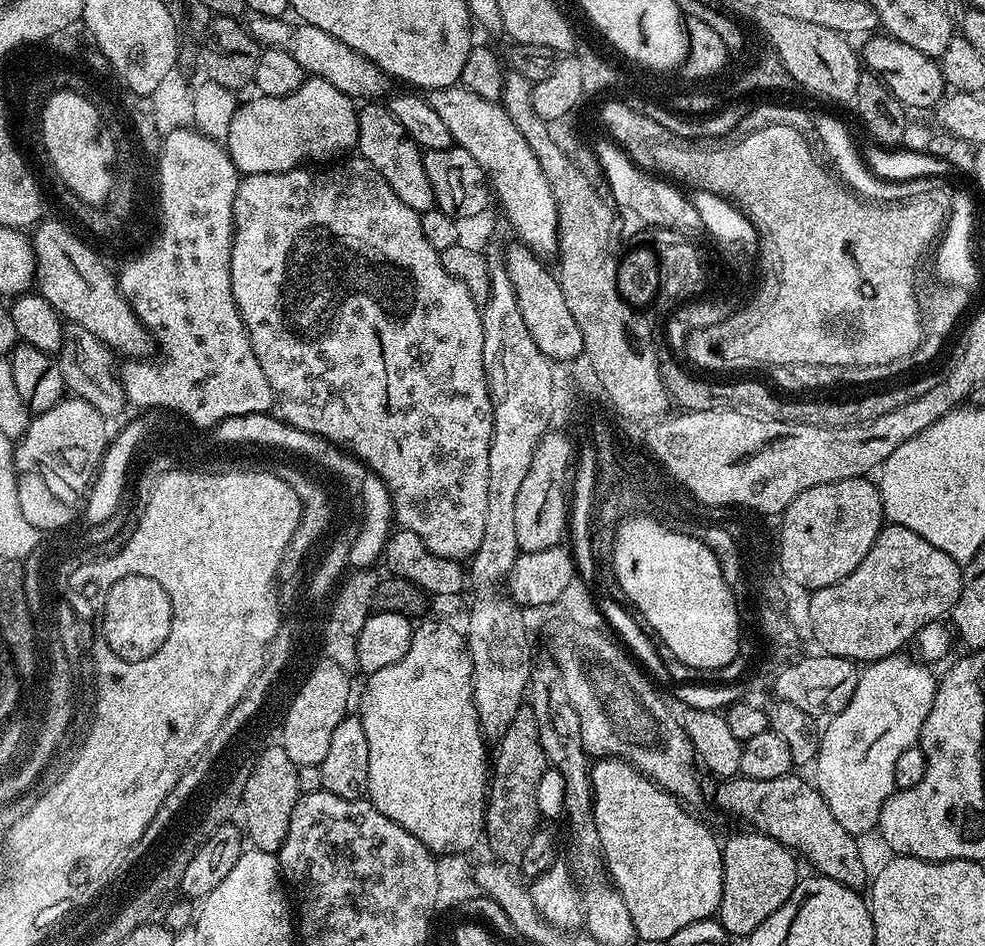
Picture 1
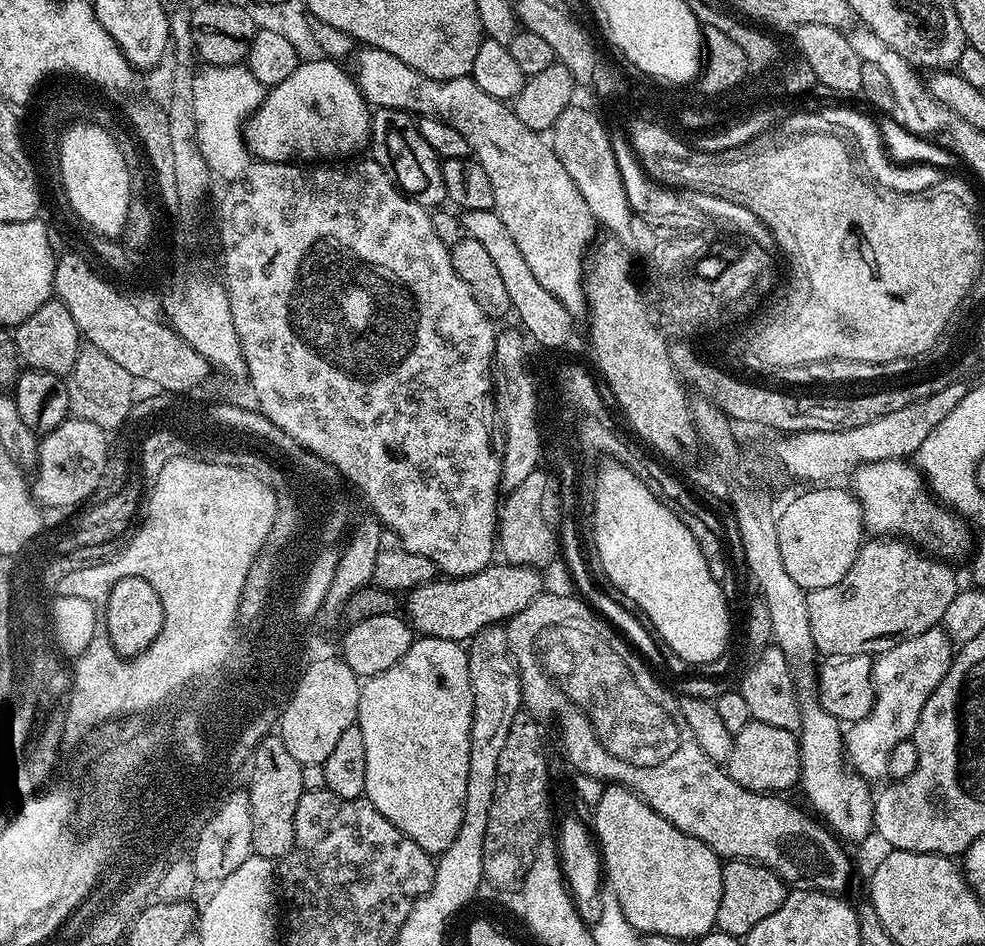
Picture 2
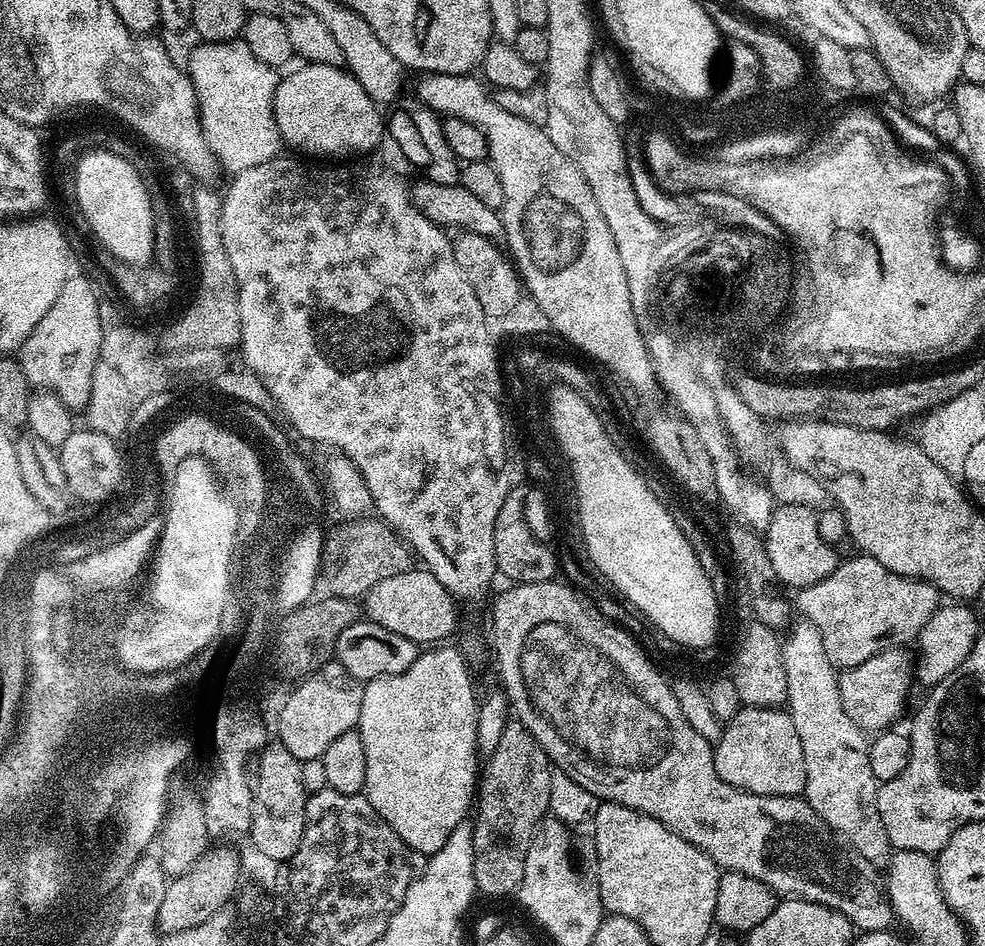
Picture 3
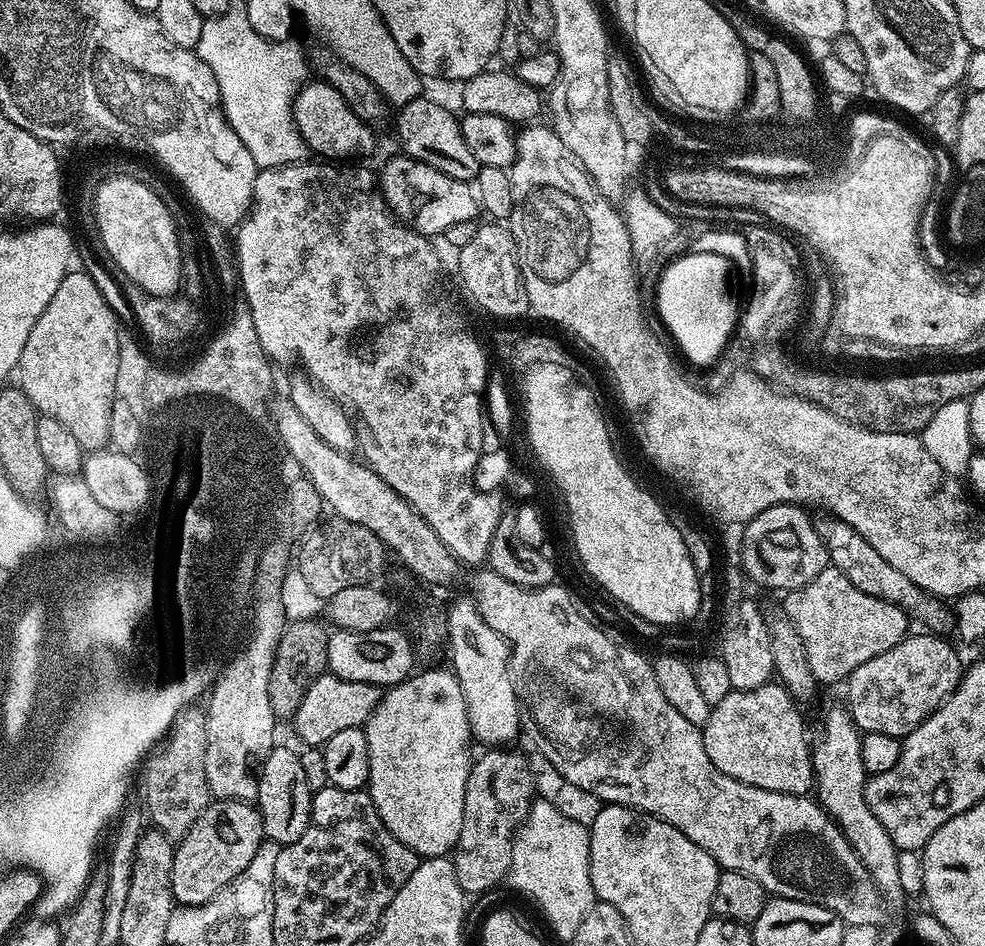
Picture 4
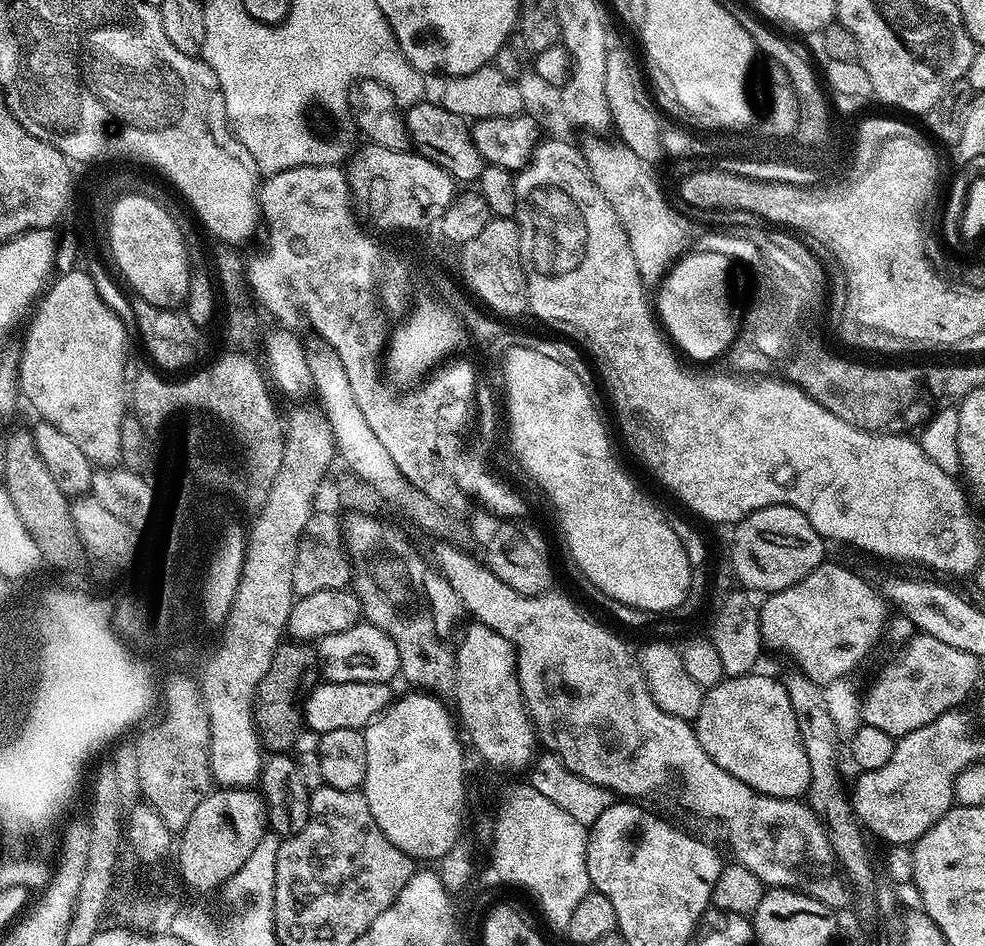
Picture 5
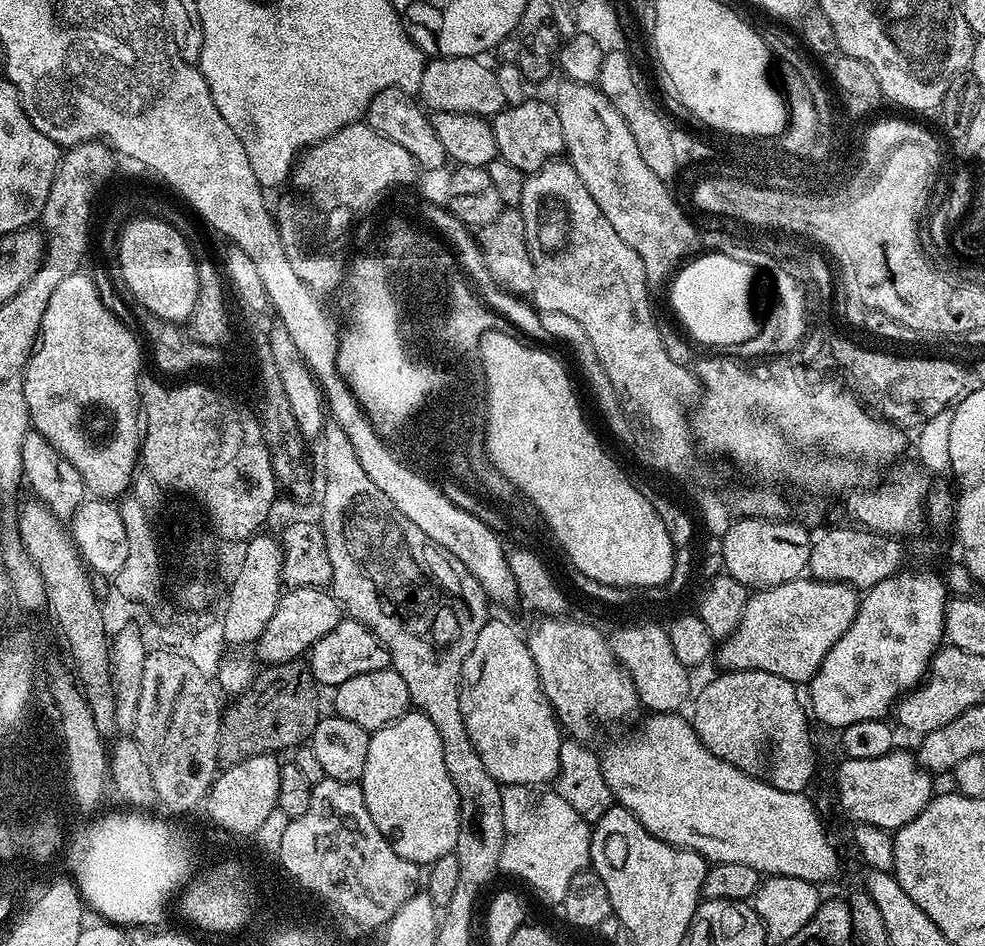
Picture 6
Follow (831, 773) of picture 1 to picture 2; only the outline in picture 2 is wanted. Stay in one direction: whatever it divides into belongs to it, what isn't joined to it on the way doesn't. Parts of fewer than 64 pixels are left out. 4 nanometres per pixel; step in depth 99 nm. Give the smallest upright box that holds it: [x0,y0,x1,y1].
[844,626,954,782]

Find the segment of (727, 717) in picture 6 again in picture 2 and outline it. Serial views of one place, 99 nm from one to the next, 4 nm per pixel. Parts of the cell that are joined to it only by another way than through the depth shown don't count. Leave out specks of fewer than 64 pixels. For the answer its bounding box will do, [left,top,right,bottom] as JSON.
[726,719,800,794]

